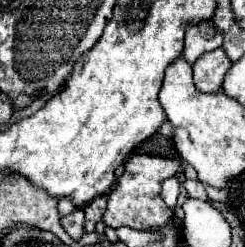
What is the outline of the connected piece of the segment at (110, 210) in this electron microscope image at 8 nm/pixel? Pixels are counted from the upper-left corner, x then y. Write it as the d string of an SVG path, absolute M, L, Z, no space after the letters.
M133 155L123 165L123 175L117 179L115 187L107 195L107 211L103 213L105 225L117 229L117 227L133 227L133 229L153 229L163 227L171 217L173 211L165 205L165 201L159 197L161 183L173 175L177 175L181 169L179 159L169 157L151 157L151 155Z

